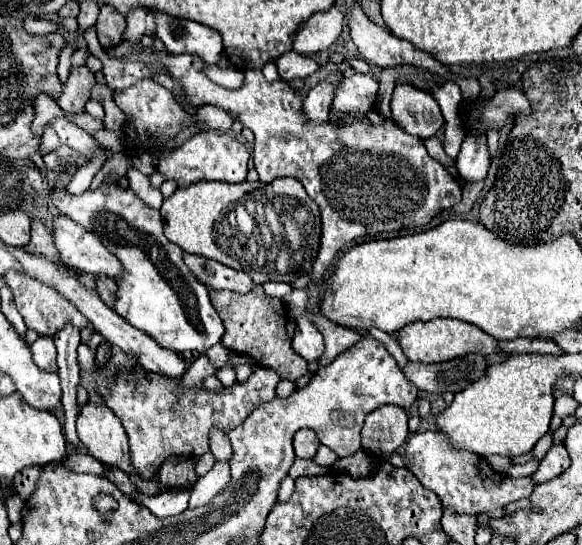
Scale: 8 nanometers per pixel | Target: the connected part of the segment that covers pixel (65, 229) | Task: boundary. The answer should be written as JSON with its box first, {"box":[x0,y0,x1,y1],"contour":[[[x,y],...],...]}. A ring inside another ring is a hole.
{"box":[53,216,123,280],"contour":[[[67,216],[57,218],[53,226],[61,260],[65,260],[69,268],[91,274],[105,274],[113,280],[119,280],[123,276],[123,264],[101,244],[93,232],[81,224],[75,224]]]}

